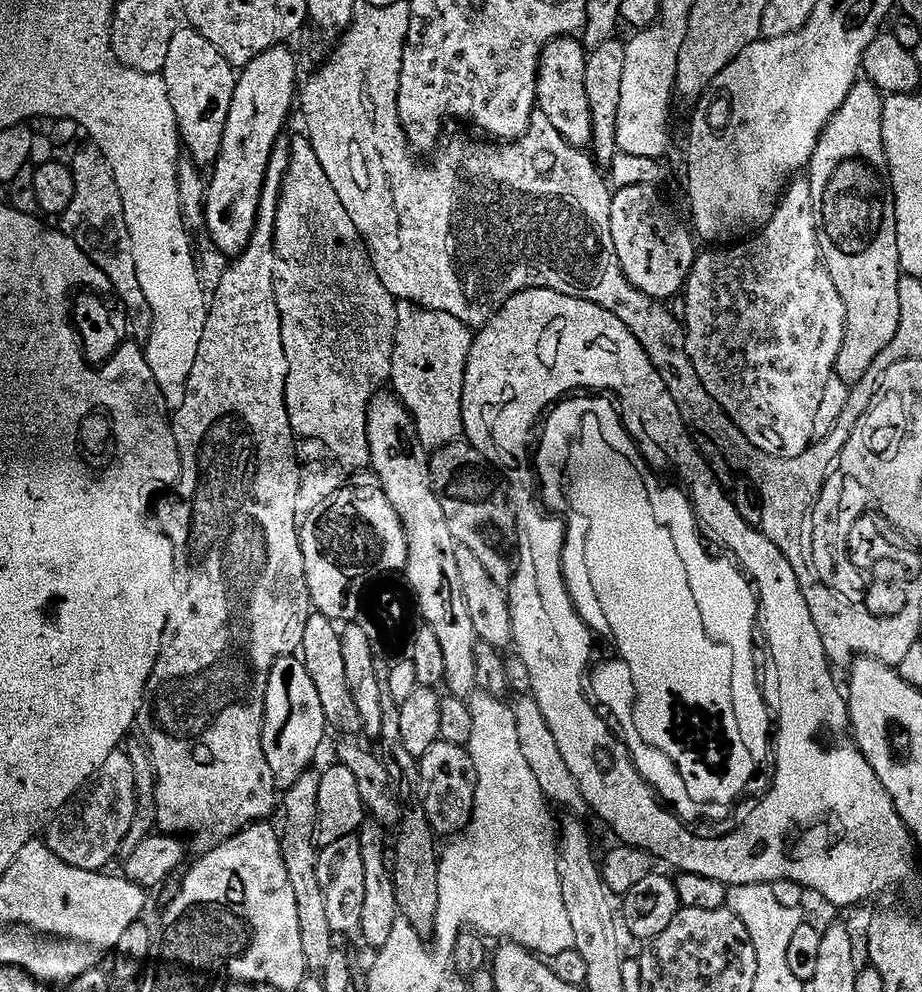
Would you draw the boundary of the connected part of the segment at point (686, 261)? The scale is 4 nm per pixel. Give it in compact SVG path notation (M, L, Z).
M656 184L616 188L610 206L610 234L628 281L652 301L668 302L664 300L679 297L685 291L698 247L689 225L680 221L679 214L664 201L658 189Z

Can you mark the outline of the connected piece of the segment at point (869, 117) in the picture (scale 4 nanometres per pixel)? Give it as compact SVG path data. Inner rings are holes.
M861 78L856 81L856 85L846 94L846 100L842 102L835 114L830 118L830 122L820 135L818 146L814 150L812 160L806 169L806 179L810 182L810 194L812 195L812 209L816 215L816 233L820 243L820 256L824 260L826 270L830 278L834 278L834 286L838 286L838 294L842 294L842 302L846 308L846 320L844 322L844 337L842 338L842 350L836 359L835 376L848 385L857 384L866 372L874 364L874 358L882 354L882 350L890 344L890 338L898 328L900 321L900 307L898 306L898 296L900 295L899 280L902 275L900 263L898 262L898 226L896 225L896 201L893 200L890 191L890 177L888 175L888 155L884 149L884 135L882 134L882 110L884 109L885 97L879 88L872 85L872 81Z

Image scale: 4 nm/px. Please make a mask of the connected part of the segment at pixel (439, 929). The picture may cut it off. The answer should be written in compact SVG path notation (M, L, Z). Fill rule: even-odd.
M484 694L479 698L481 700L473 699L470 704L474 726L466 745L476 778L474 806L468 823L440 856L434 941L442 955L451 957L457 934L467 926L488 938L511 938L513 943L521 944L529 952L550 958L576 946L574 929L566 915L566 902L562 902L562 882L558 878L558 824L555 819L552 821L553 809L544 797L542 786L538 786L538 778L534 778L526 758L522 758L513 705L503 704L505 701L498 696ZM516 924L524 924L524 928L516 932Z

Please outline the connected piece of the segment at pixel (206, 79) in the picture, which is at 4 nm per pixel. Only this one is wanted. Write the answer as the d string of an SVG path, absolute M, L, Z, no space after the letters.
M181 26L176 29L170 42L170 51L166 54L166 66L162 75L166 90L170 94L170 106L174 106L176 125L180 127L180 139L187 155L188 152L192 155L189 156L191 163L197 166L215 165L220 153L222 134L226 130L226 118L230 114L230 102L238 87L237 69L232 67L231 62L201 32L191 26Z

